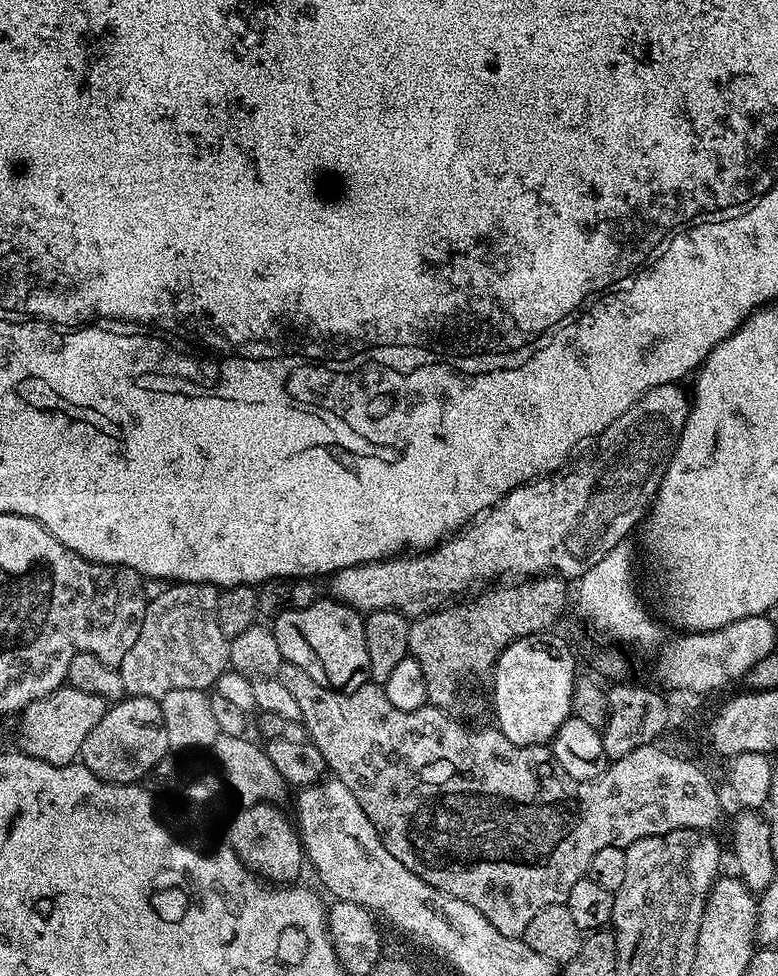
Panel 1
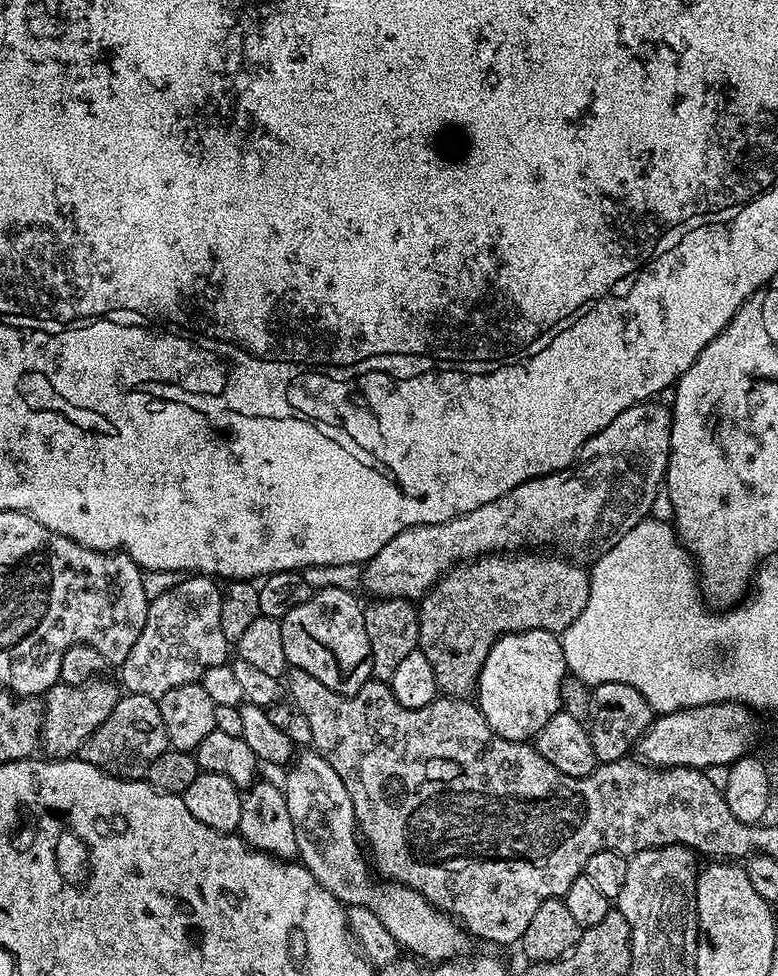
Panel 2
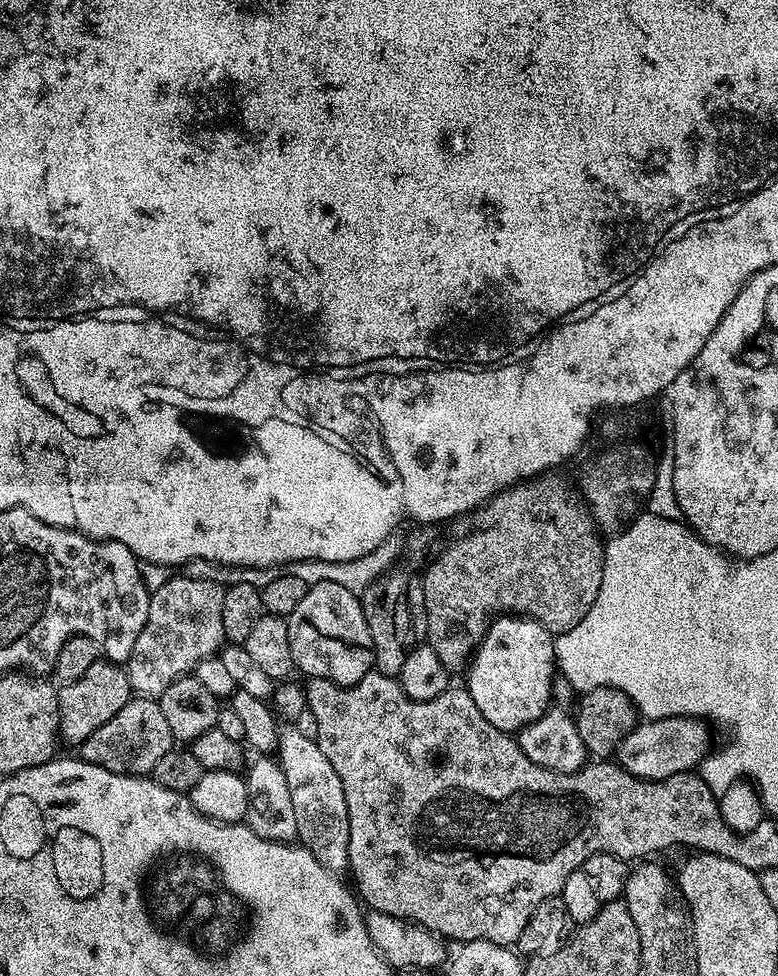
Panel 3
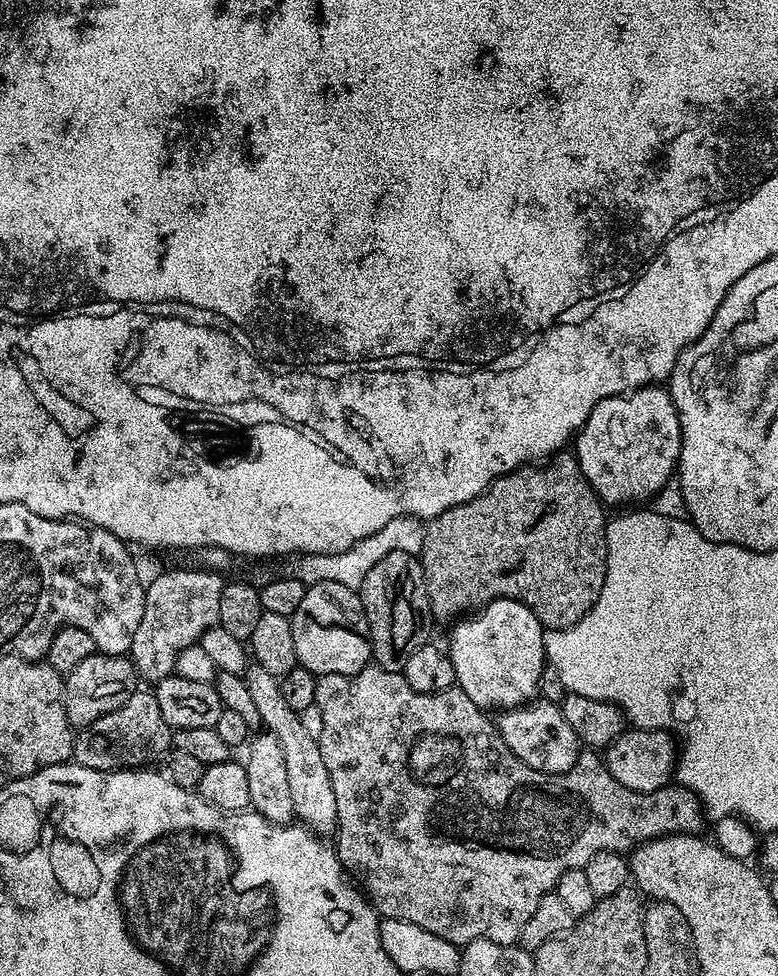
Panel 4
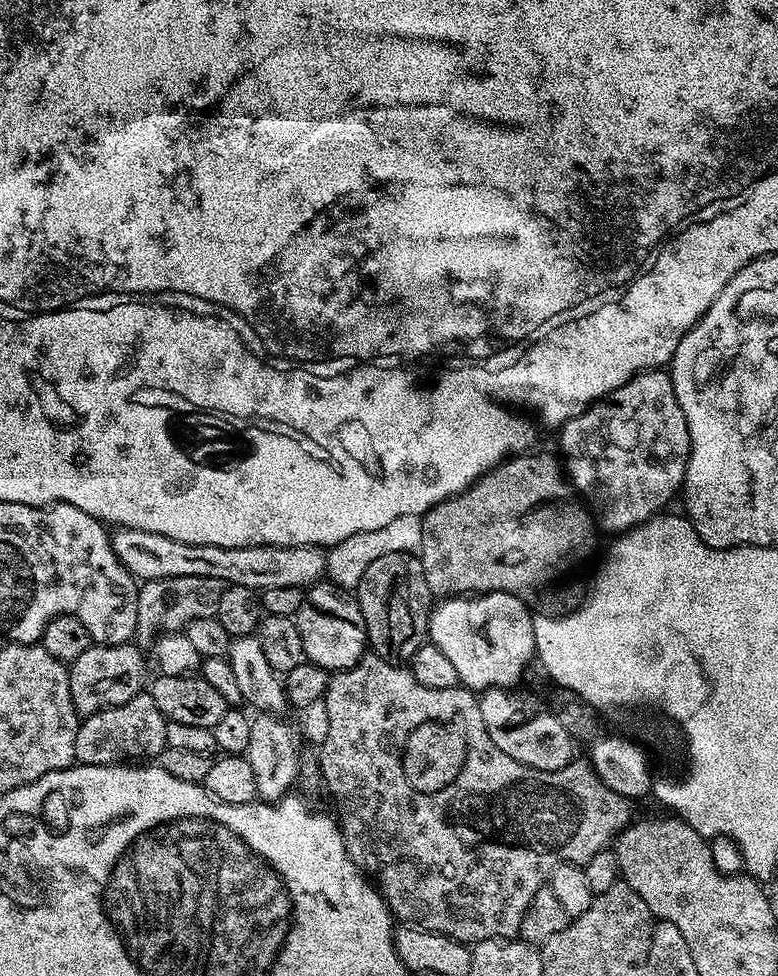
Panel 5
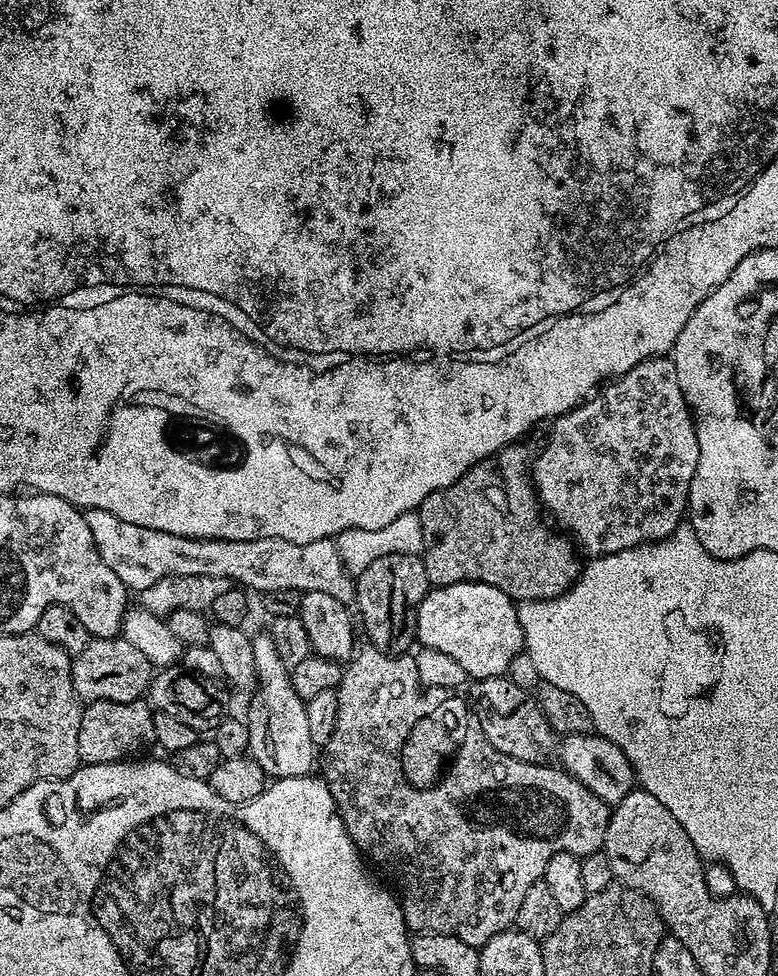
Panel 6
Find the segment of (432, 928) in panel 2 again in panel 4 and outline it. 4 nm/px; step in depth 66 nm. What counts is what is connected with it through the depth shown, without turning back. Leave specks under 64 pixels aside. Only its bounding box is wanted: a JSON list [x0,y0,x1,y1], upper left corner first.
[243,662,337,837]

